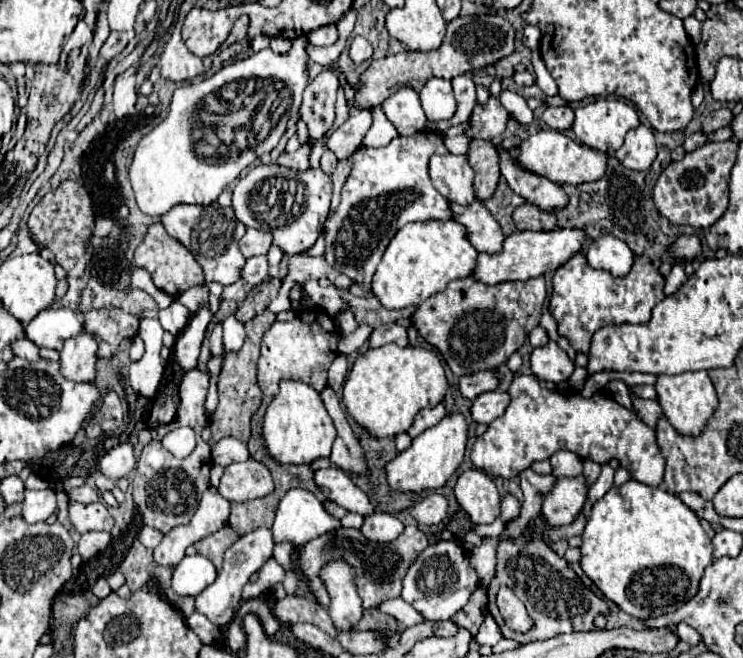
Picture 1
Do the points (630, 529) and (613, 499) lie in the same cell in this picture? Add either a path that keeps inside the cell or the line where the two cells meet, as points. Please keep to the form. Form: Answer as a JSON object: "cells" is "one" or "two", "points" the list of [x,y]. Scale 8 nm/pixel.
{"cells":"one","points":[[622,515]]}

